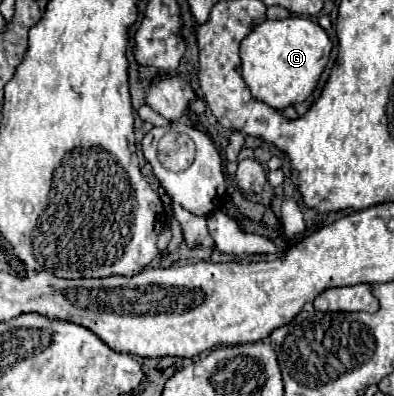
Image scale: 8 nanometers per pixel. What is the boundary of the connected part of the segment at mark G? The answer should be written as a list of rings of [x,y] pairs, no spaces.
[[[289,16],[283,20],[265,18],[261,24],[255,24],[241,42],[241,76],[259,102],[283,110],[311,96],[331,48],[327,32],[305,16]]]

